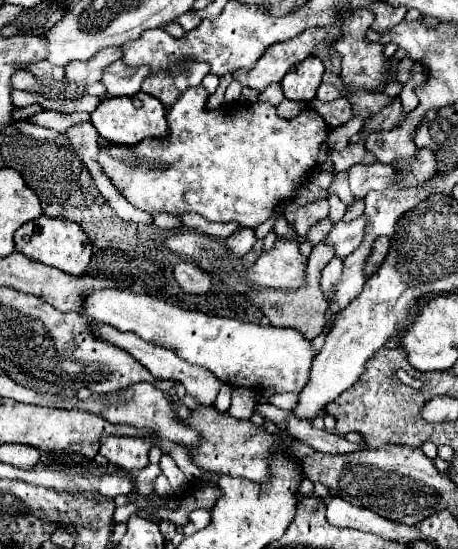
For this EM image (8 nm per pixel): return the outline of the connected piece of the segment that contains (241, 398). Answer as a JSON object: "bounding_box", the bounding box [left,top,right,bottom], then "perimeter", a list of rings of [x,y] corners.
{"bounding_box":[228,387,256,420],"perimeter":[[[234,387],[228,414],[237,419],[249,420],[253,414],[256,401],[256,391],[249,388]]]}

